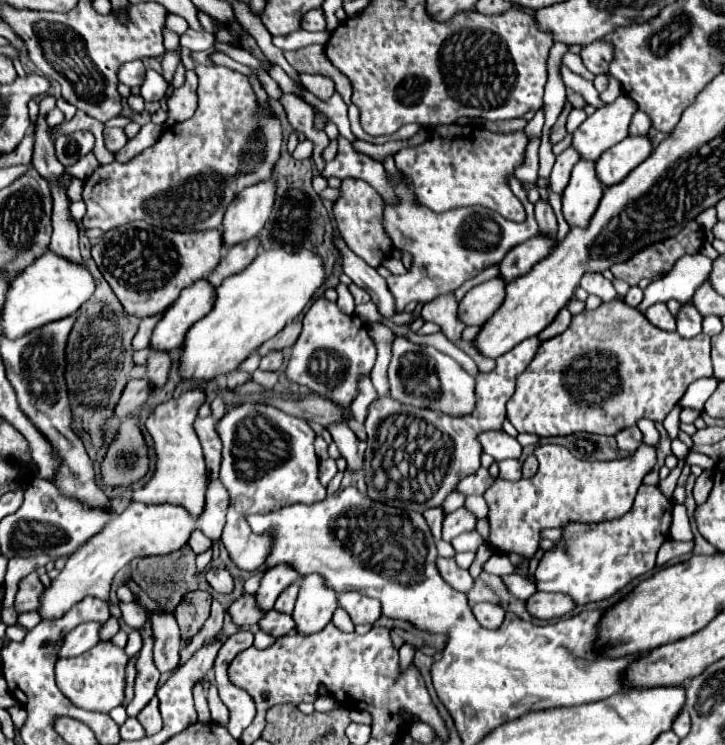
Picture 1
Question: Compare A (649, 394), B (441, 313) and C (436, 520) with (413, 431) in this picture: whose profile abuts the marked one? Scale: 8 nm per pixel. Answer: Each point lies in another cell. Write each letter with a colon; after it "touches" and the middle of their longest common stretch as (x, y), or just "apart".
A: touches (517, 377)
B: touches (491, 369)
C: touches (430, 508)

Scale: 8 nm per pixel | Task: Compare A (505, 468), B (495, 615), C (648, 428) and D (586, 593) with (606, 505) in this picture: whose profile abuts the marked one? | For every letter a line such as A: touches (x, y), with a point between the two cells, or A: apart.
A: touches (509, 479)
B: apart
C: touches (648, 445)
D: touches (607, 519)

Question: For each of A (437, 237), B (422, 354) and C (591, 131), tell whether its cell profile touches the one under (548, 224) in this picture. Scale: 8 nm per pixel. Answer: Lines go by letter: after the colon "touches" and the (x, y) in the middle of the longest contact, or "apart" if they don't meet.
A: touches (536, 218)
B: apart
C: apart

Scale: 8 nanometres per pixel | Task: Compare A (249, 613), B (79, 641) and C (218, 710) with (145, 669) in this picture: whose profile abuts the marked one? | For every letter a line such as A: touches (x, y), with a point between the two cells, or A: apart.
A: apart
B: apart
C: apart

